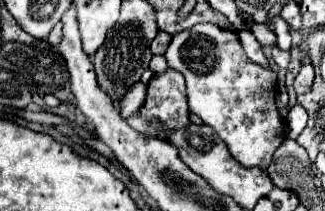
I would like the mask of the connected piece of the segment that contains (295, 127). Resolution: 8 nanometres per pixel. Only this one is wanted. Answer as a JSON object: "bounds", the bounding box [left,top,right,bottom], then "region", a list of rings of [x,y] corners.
{"bounds":[285,104,307,138],"region":[[[295,104],[289,112],[289,116],[285,118],[285,126],[287,126],[287,136],[289,138],[297,138],[301,134],[301,130],[307,124],[307,110],[301,104]]]}

